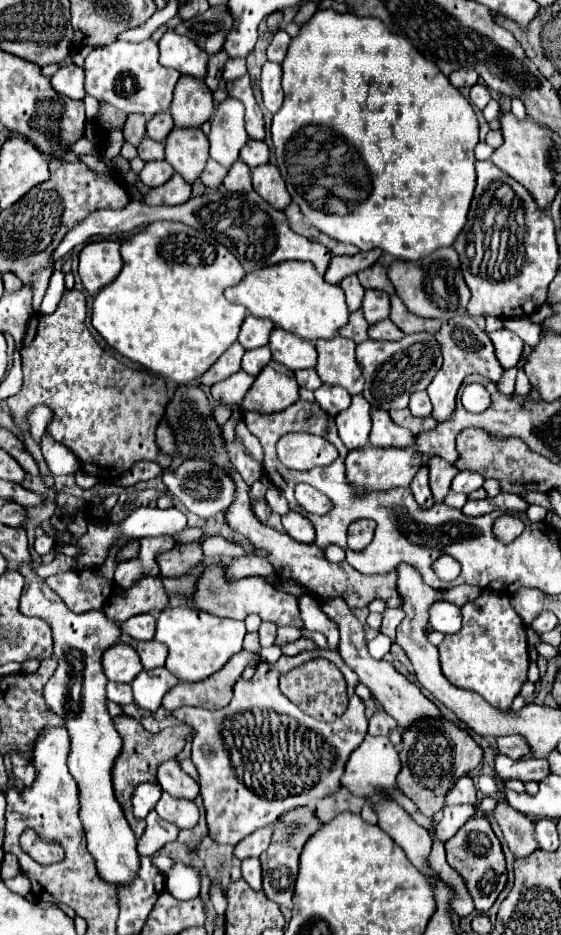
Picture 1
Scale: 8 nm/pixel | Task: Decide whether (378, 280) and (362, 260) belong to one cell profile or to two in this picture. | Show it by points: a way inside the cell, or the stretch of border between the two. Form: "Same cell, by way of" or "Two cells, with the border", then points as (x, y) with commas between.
Two cells, with the border (357, 275), (357, 273), (364, 271), (366, 268), (372, 267), (372, 264), (375, 264), (378, 261)

